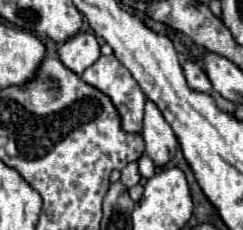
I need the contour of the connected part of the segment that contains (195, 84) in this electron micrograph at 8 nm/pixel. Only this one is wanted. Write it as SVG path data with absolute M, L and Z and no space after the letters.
M185 61L183 63L183 73L185 73L185 79L187 79L191 89L201 91L201 93L211 93L211 83L209 83L205 71L197 63Z

